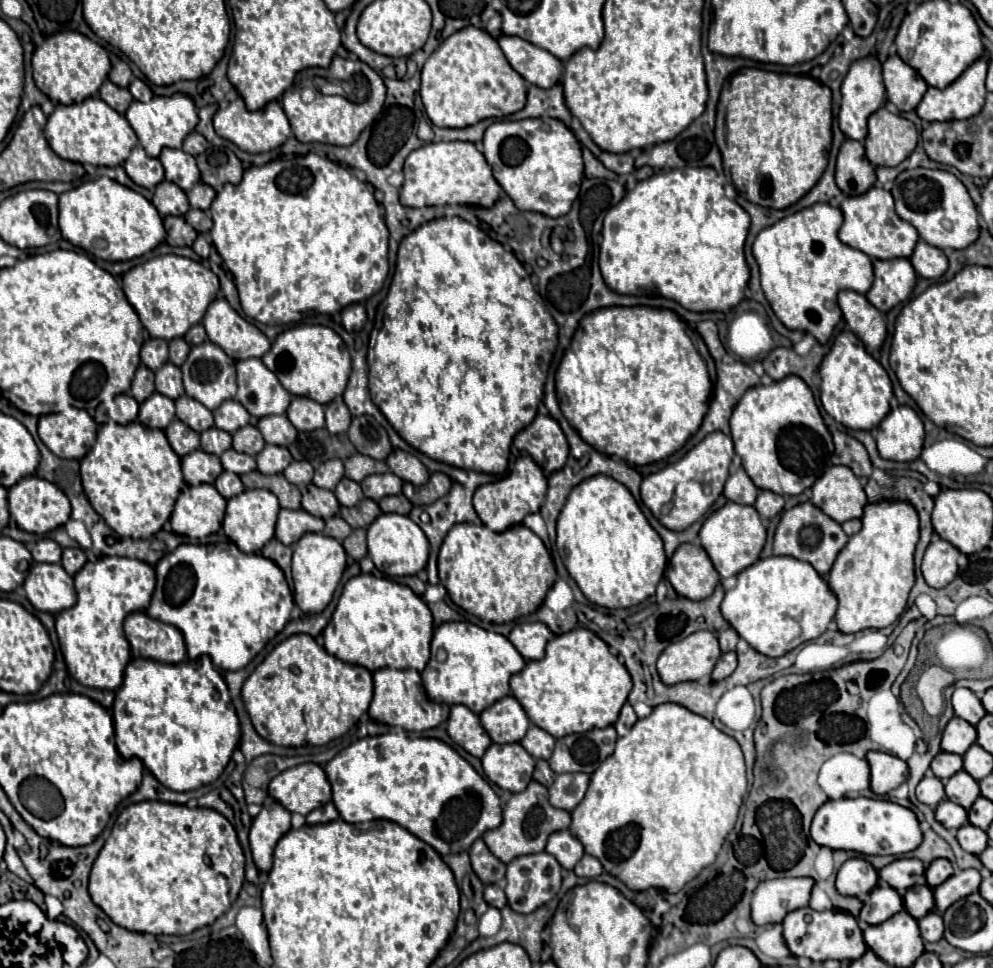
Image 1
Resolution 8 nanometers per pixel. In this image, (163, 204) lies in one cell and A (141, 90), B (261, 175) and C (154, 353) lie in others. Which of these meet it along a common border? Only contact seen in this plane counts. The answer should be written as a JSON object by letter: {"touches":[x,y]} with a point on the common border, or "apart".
{"A":"apart","B":"apart","C":"apart"}

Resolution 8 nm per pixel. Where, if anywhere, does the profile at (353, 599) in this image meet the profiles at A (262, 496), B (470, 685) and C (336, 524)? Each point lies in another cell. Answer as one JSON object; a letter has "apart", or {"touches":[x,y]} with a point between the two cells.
{"A":"apart","B":{"touches":[430,651]},"C":"apart"}

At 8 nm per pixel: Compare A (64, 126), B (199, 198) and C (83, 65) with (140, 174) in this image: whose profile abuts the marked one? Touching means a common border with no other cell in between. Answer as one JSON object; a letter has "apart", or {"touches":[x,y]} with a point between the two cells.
{"A":{"touches":[129,153]},"B":"apart","C":"apart"}

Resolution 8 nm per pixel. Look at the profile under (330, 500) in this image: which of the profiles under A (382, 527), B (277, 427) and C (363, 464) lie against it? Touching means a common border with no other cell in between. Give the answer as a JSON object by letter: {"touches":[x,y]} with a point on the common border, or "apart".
{"A":"apart","B":"apart","C":"apart"}

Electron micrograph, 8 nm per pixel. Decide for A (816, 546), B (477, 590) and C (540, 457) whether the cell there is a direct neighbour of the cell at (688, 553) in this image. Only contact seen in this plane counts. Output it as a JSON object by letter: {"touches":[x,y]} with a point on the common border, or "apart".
{"A":"apart","B":"apart","C":"apart"}

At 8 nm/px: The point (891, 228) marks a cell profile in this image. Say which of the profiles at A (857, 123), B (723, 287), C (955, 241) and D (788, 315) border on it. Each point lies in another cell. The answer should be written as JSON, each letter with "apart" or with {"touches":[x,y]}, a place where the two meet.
{"A":"apart","B":"apart","C":{"touches":[901,217]},"D":{"touches":[846,243]}}

